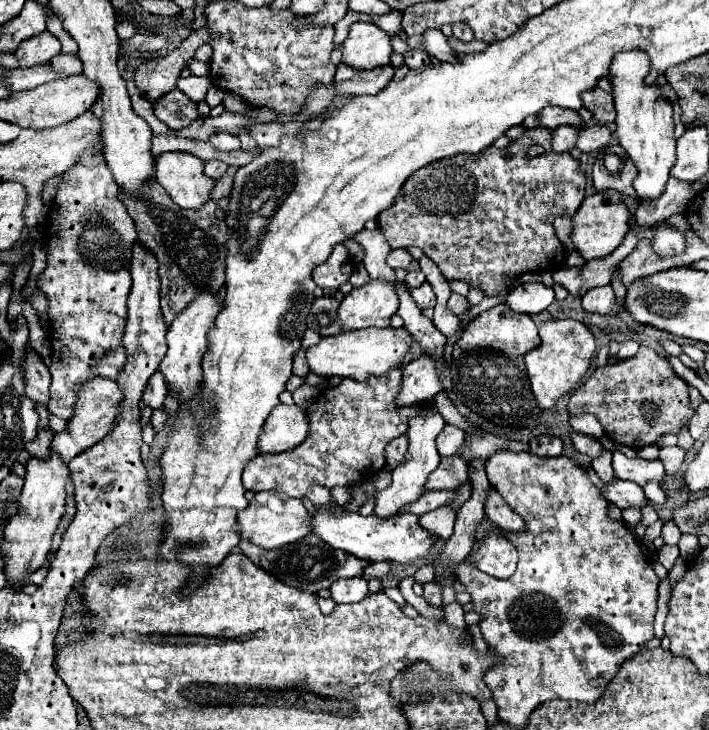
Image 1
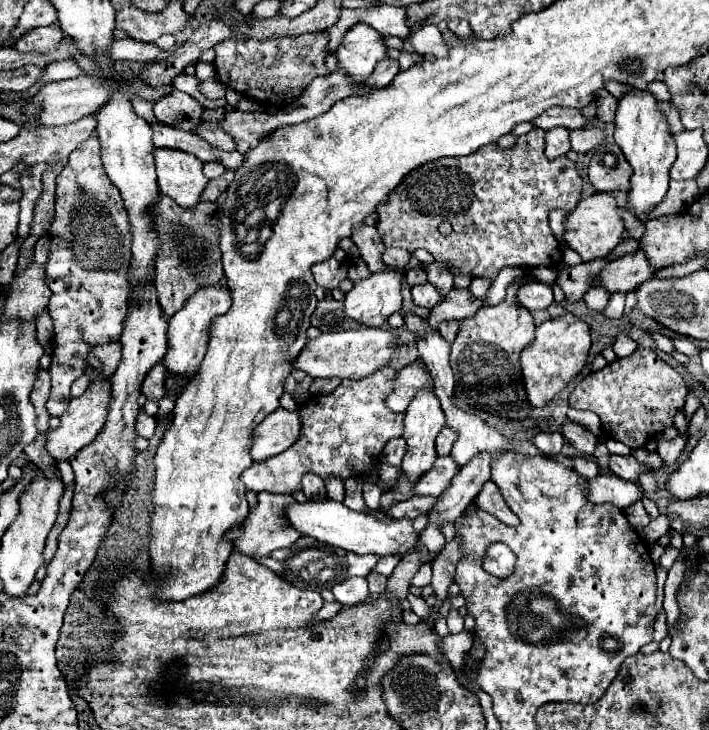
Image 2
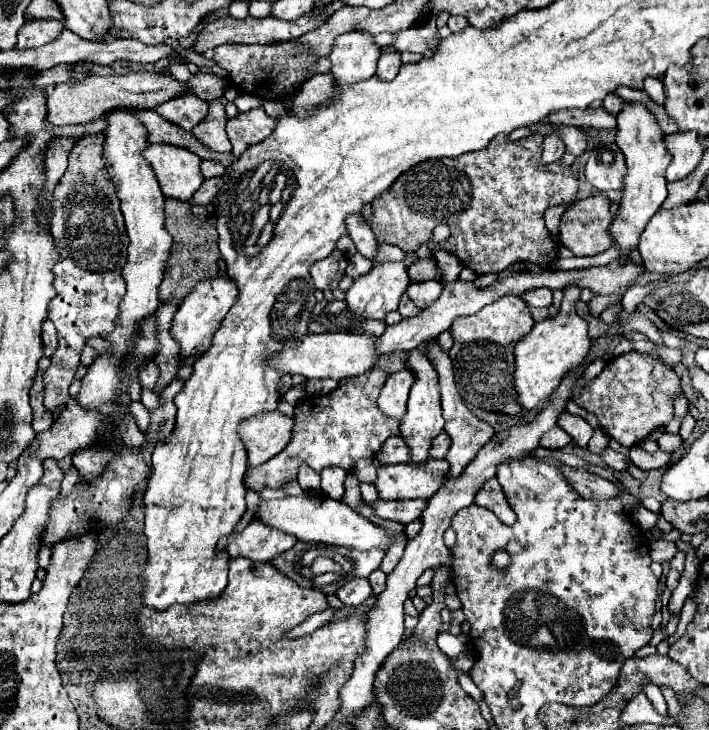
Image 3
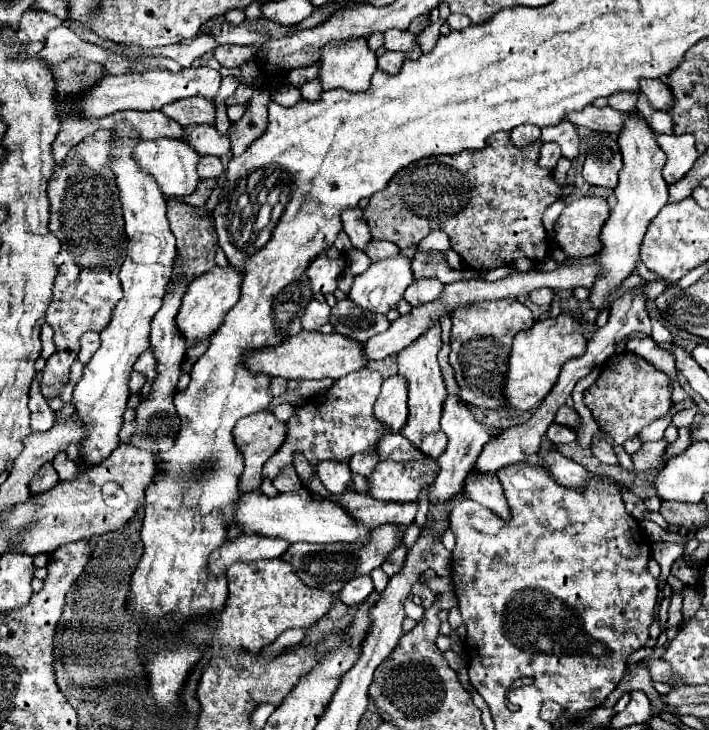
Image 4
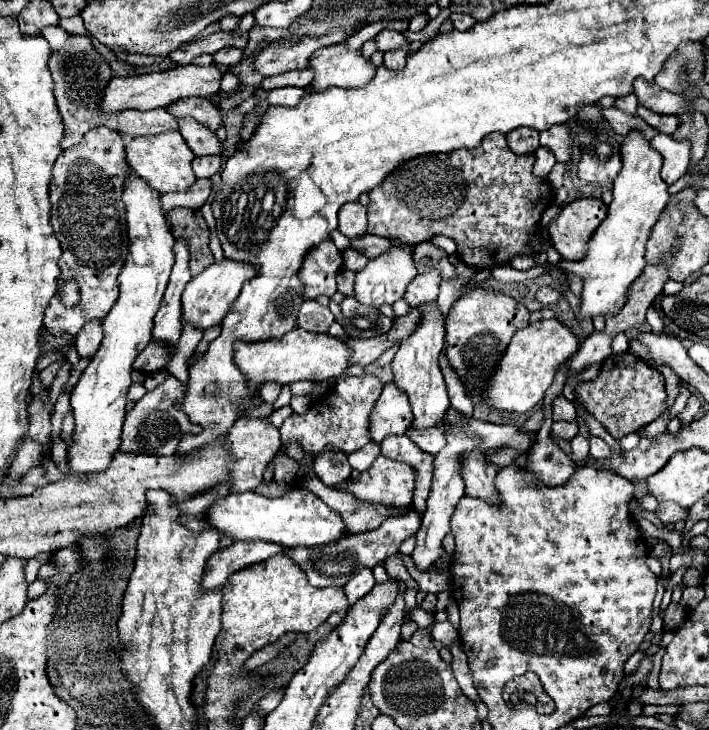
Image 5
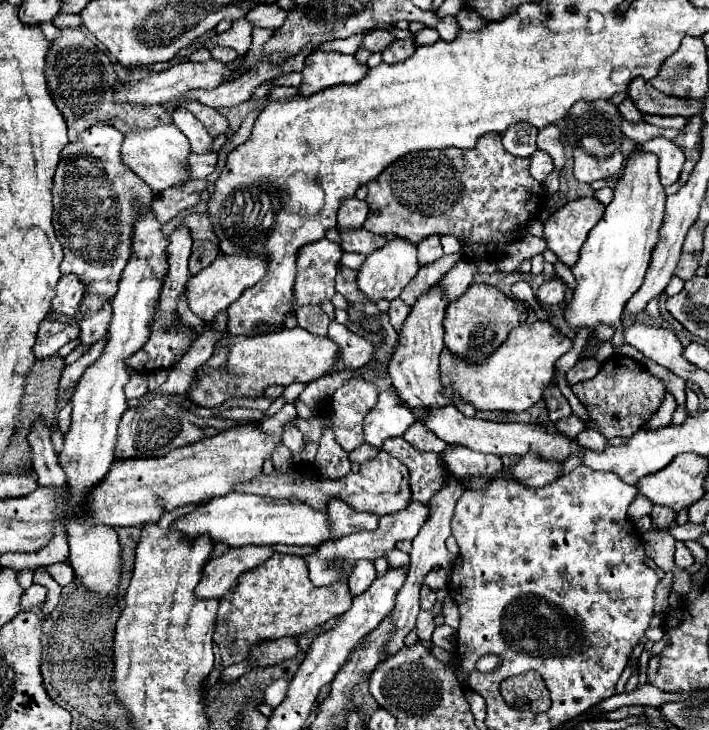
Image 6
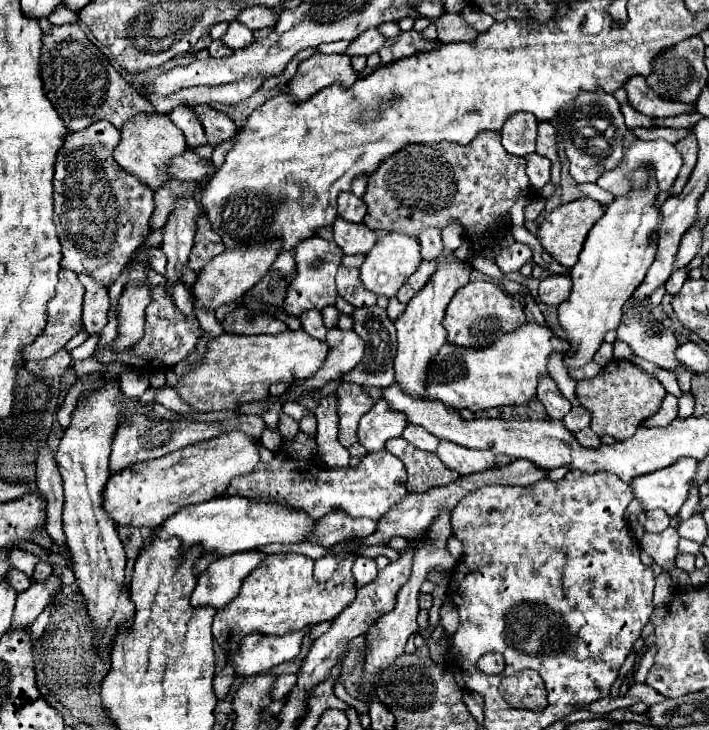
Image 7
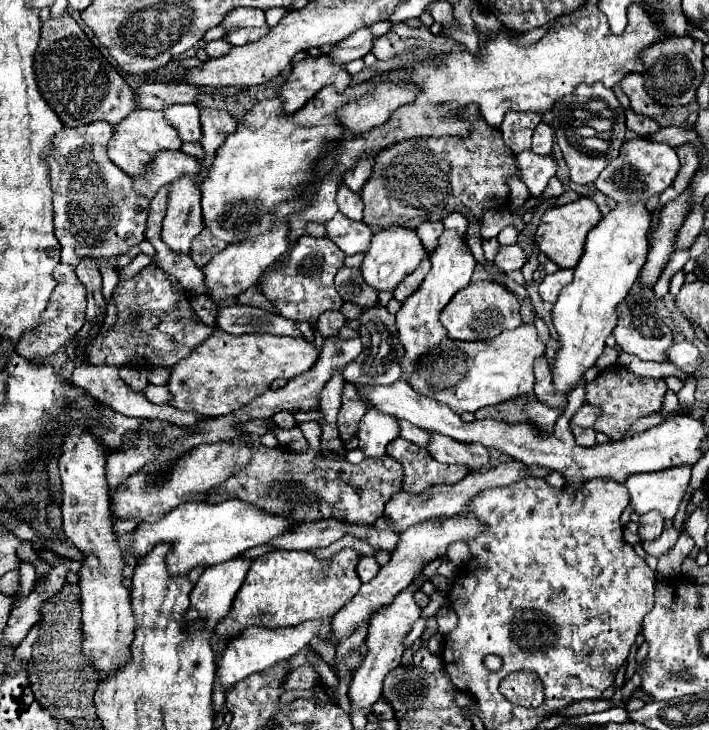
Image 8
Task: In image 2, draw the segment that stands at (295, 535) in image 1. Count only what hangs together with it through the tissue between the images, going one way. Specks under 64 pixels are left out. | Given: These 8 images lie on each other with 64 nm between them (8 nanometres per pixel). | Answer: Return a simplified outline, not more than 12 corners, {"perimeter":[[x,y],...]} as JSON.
{"perimeter":[[260,492],[256,510],[234,526],[234,550],[266,558],[300,538],[280,524],[294,496]]}

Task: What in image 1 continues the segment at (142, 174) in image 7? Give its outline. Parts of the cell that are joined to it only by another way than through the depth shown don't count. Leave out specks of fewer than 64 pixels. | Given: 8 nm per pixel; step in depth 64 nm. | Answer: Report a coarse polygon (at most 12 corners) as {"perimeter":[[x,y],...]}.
{"perimeter":[[186,152],[156,158],[156,182],[180,208],[210,200],[214,180]]}

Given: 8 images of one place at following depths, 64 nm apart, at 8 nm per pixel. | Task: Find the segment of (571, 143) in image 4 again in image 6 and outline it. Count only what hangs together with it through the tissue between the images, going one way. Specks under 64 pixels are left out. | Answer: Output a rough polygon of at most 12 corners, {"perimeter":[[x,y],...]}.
{"perimeter":[[554,124],[540,128],[538,150],[550,154],[556,170],[564,168],[560,130]]}

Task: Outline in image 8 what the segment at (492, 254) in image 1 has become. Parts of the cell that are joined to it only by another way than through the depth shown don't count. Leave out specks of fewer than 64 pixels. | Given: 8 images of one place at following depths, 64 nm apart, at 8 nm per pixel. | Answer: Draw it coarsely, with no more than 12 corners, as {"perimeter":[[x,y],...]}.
{"perimeter":[[474,104],[466,138],[412,138],[360,190],[364,224],[480,218],[518,176]]}

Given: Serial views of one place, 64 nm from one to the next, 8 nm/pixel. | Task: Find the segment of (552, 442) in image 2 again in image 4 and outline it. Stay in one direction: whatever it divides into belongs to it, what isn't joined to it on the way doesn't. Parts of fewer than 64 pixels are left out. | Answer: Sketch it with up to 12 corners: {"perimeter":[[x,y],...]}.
{"perimeter":[[554,422],[548,436],[554,444],[576,440],[576,430]]}

